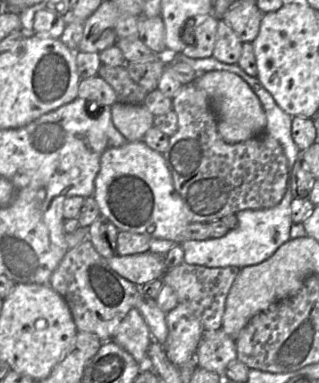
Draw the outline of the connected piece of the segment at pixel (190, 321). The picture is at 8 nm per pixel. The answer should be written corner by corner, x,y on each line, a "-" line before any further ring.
178,303
166,315
168,337
163,345
167,358
176,367
181,367
196,352
204,328
189,306

